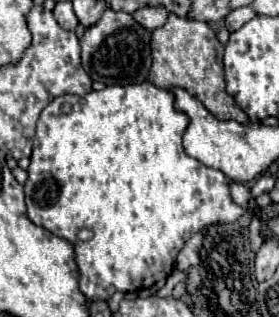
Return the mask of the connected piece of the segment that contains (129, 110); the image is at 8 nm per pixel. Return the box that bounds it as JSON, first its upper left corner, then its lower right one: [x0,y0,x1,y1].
[24,82,246,300]

